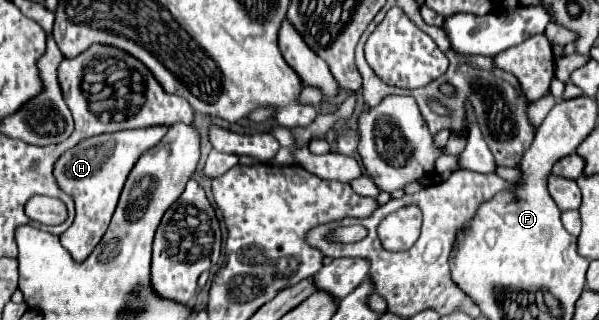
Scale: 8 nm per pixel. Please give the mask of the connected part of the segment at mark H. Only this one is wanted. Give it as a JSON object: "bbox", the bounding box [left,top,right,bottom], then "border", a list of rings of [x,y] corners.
{"bbox":[54,126,168,262],"border":[[[168,126],[98,134],[82,140],[80,144],[76,144],[76,148],[70,148],[68,152],[64,152],[64,156],[56,160],[54,180],[60,186],[60,190],[72,196],[76,204],[74,224],[64,234],[60,234],[60,242],[76,262],[84,262],[92,254],[98,240],[104,236],[114,214],[116,200],[120,196],[120,188],[124,186],[124,180],[128,178],[132,164],[136,164],[136,160],[140,158],[140,152],[146,152],[148,148],[158,144],[166,130]]]}

